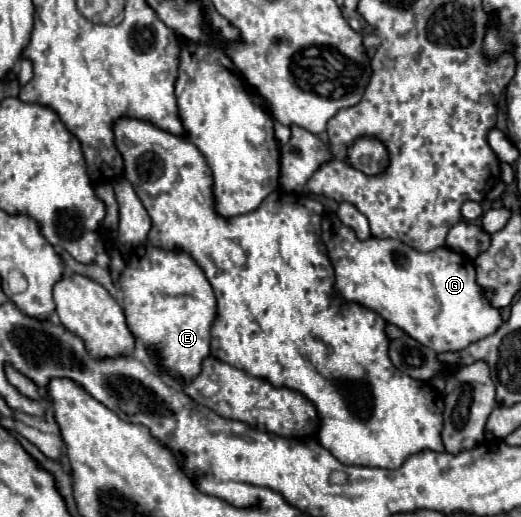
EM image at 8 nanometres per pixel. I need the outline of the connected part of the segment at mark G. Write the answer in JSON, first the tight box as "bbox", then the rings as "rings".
{"bbox":[323,214,503,352],"rings":[[[325,214],[323,218],[323,242],[335,268],[339,296],[381,314],[435,352],[459,352],[503,324],[499,310],[491,306],[491,292],[477,284],[473,262],[459,252],[449,248],[417,252],[389,238],[361,242],[335,214]]]}

